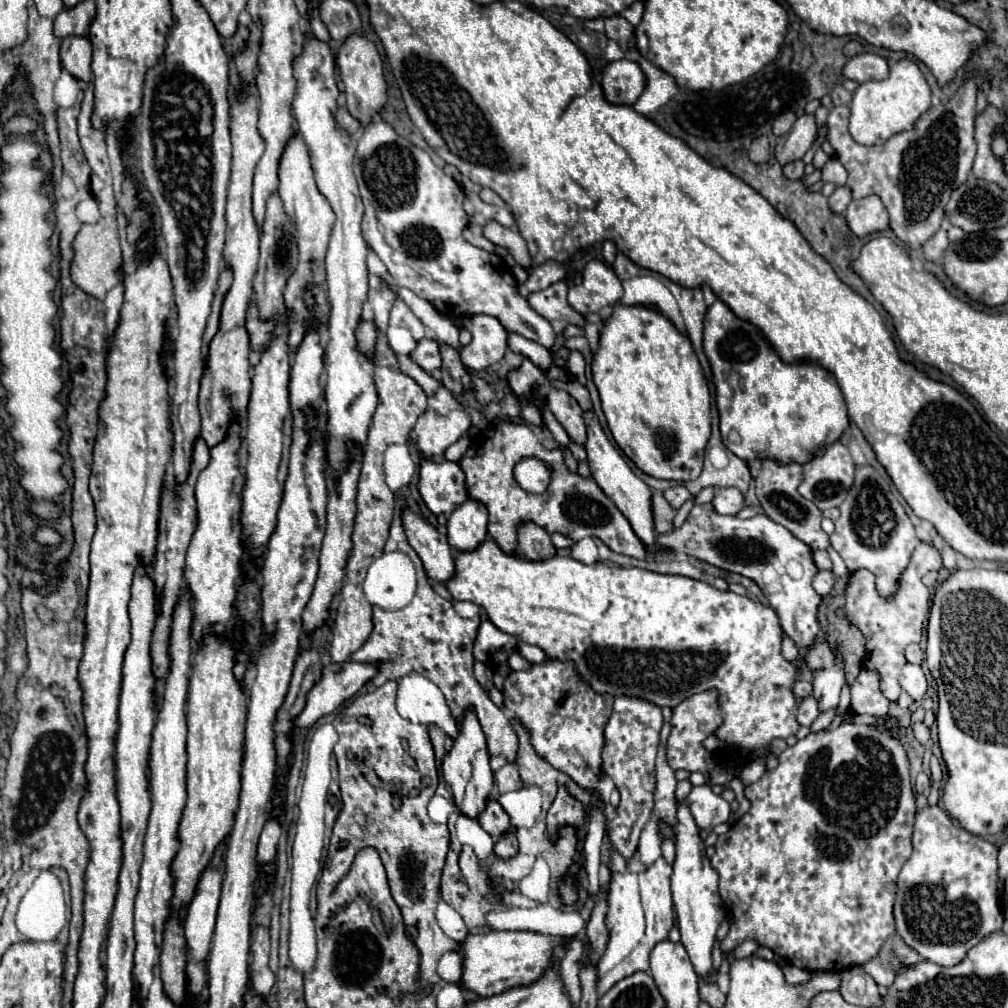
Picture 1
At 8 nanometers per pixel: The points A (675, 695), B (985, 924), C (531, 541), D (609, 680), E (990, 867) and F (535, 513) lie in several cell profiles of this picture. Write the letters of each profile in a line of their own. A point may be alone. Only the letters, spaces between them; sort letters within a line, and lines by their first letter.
A D
B E
C
F

